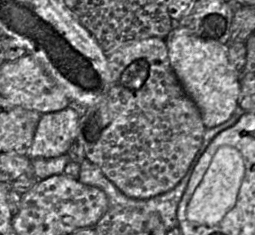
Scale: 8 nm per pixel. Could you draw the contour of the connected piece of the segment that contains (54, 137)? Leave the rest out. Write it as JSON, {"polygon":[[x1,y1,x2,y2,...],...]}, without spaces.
{"polygon":[[72,102,63,110,44,113,27,153,30,160,53,158,67,153,77,139,79,120,78,106]]}

